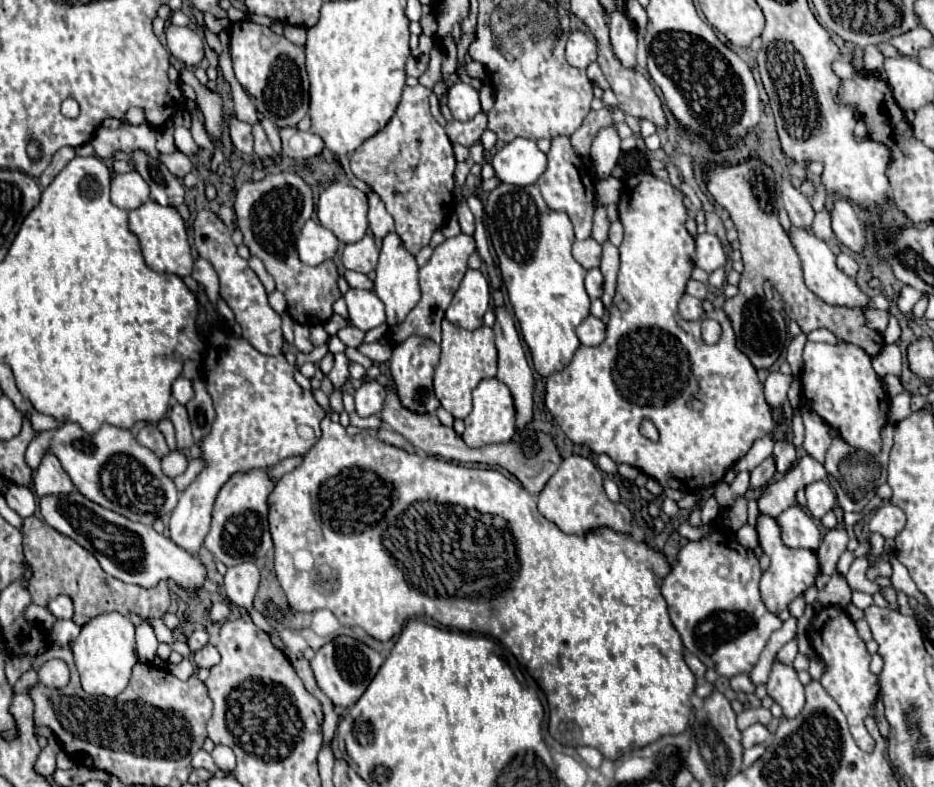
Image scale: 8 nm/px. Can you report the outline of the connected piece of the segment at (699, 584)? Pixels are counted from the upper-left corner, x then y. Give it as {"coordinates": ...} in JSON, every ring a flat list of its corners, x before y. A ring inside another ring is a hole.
{"coordinates":[[713,532,681,548,673,570,663,580,661,594,667,600,671,622,681,634,685,648,707,668,715,668,721,676,731,678,753,670,769,636,783,622,761,602,761,570,755,554,747,548,733,550,721,544,719,534,725,532]]}

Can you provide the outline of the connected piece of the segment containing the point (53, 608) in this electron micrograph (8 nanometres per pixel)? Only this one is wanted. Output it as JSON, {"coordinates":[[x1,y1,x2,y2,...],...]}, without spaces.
{"coordinates":[[55,596,55,598,51,598,47,608,49,608,49,612,55,618,71,618,73,616,73,602,71,602,69,596]]}

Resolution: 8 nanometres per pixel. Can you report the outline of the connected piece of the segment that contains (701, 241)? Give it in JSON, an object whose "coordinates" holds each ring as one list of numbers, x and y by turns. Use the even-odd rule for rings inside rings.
{"coordinates":[[697,234,695,238,697,242,697,256,695,256,695,264,699,268,703,268,705,272,713,272,715,268,725,266,725,252,723,246,719,242,717,236,713,234]]}

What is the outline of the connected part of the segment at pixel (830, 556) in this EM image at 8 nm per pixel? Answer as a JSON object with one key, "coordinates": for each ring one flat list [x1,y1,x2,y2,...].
{"coordinates":[[833,528,825,534,825,538,823,538,823,542,817,550,819,566,821,566,823,574,833,574,835,572,837,560,845,552,847,542,849,542,849,536,847,536,845,528]]}

